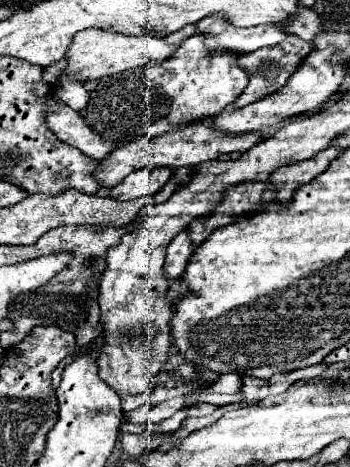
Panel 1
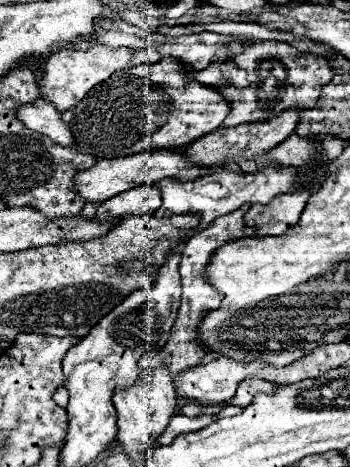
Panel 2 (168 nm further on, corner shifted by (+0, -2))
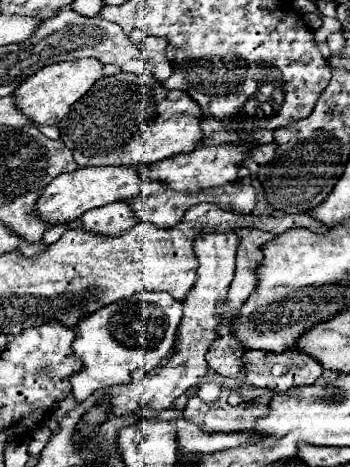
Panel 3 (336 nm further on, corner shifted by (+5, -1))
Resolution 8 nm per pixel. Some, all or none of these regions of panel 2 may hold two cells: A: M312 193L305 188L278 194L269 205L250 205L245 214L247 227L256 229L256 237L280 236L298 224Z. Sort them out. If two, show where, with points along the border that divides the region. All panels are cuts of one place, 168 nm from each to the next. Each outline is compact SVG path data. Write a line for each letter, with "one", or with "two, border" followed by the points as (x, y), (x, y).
A: one

